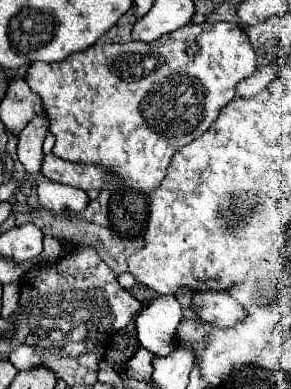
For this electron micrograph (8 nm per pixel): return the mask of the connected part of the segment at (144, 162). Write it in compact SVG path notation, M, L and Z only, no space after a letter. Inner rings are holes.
M189 23L185 27L181 27L177 33L171 33L169 37L161 37L159 41L155 43L141 43L141 41L129 41L129 43L109 43L109 45L91 45L89 49L81 51L81 53L75 53L73 57L67 57L63 59L61 63L43 63L43 61L37 61L37 63L31 63L27 73L25 73L25 81L27 85L39 93L39 97L43 99L43 105L51 117L51 133L55 135L55 147L53 147L53 153L61 159L67 159L71 163L83 163L83 165L99 165L101 169L105 171L111 171L113 175L117 175L123 183L123 187L129 187L129 189L137 189L137 191L151 191L155 189L163 177L165 177L165 169L173 157L173 153L195 141L197 137L201 137L209 127L211 123L217 119L219 111L235 99L235 87L241 79L249 77L255 73L255 63L257 63L257 55L253 53L253 47L249 45L249 37L247 33L235 25L235 23Z

